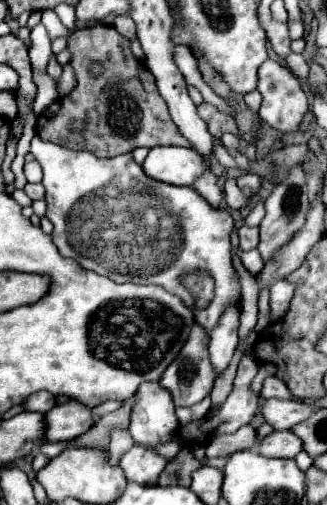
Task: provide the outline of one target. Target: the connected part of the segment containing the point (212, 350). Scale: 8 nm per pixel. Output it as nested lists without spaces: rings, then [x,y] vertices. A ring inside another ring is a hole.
[[[238,305],[228,307],[224,311],[218,327],[210,331],[208,353],[210,353],[210,361],[212,361],[216,377],[220,377],[226,371],[226,367],[234,355],[234,349],[238,345],[238,315],[240,315]]]

